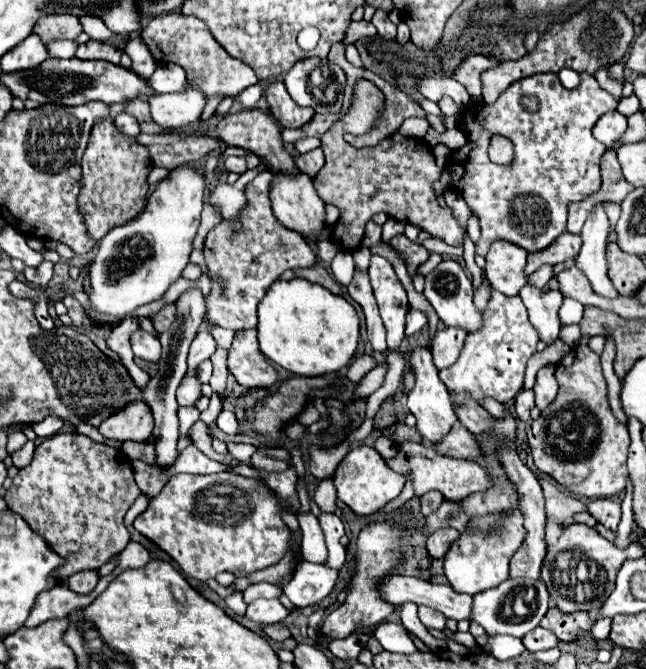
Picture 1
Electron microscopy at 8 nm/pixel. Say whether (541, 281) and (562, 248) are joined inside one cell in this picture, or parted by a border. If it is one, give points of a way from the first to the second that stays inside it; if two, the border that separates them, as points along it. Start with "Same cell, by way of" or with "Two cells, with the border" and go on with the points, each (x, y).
Two cells, with the border (526, 278), (529, 278), (534, 272), (537, 272), (542, 266), (553, 266)

